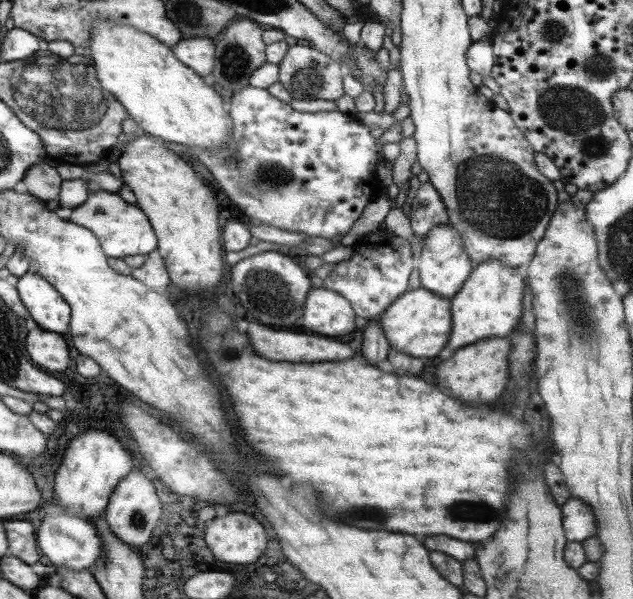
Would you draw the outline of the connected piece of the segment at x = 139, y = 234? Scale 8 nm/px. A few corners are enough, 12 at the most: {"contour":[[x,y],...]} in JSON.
{"contour":[[91,191],[64,214],[108,257],[157,249],[151,220],[119,194]]}

